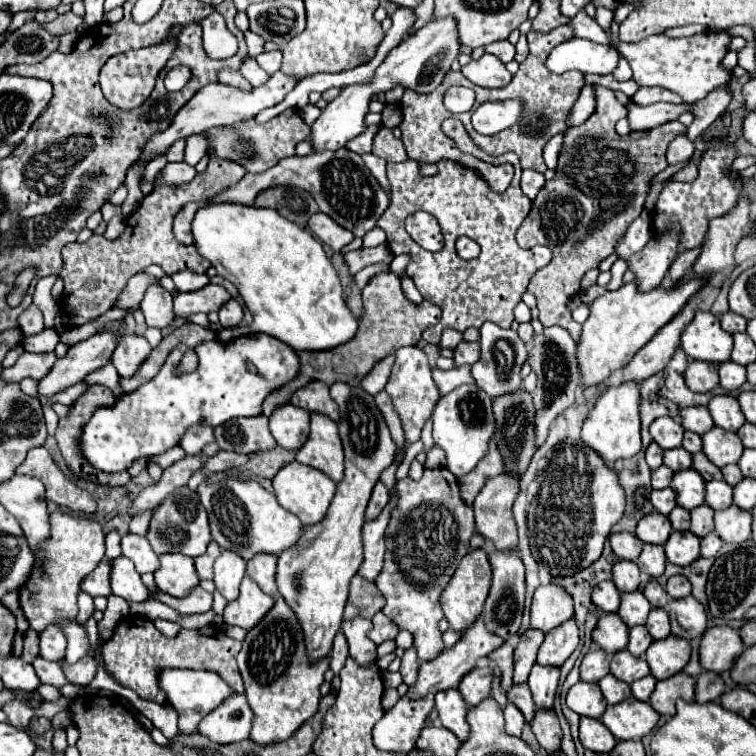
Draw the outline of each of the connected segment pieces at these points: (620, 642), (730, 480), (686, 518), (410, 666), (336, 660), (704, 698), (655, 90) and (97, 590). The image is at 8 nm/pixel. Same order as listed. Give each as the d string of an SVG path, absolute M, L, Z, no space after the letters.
M608 613L598 619L596 629L592 631L592 641L604 649L606 653L618 653L626 649L628 643L628 627L616 613Z
M726 465L726 467L722 467L722 475L724 475L724 481L726 481L728 485L732 485L732 487L744 477L738 465Z
M674 507L674 511L668 515L672 521L672 527L676 531L688 531L690 529L690 513L682 507Z
M410 647L404 651L402 655L402 665L400 665L400 675L404 679L404 683L410 687L416 683L416 677L418 677L418 667L420 667L420 661L416 657L416 647Z
M342 631L336 635L332 651L330 651L330 669L334 671L334 675L340 673L340 669L344 667L344 661L348 659L348 643L346 637L342 635Z
M712 671L700 673L700 677L696 679L696 701L698 703L718 701L722 693L724 693L724 681L718 673L712 673Z
M640 87L638 93L632 97L632 101L636 101L638 105L652 105L658 101L670 101L670 103L682 103L678 99L678 95L674 95L672 91L664 91L662 87Z
M104 559L104 561L82 581L80 589L86 591L86 593L90 593L92 597L96 597L96 595L102 595L102 597L112 595L112 591L110 591L110 569L112 569L110 561Z

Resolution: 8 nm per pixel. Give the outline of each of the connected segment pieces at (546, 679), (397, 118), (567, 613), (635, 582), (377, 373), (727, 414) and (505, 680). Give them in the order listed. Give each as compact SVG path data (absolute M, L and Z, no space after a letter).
M536 663L528 679L528 687L532 691L536 709L552 709L556 687L558 687L558 677L560 677L558 667L538 667Z
M386 105L382 111L382 125L384 127L398 127L402 123L402 113L398 105Z
M550 583L536 589L530 609L530 627L540 629L542 633L550 633L560 627L574 615L574 605L570 595L562 591L562 587Z
M616 561L612 569L612 581L620 593L630 593L640 587L640 569L634 561Z
M390 355L390 359L382 361L378 367L374 367L374 371L370 371L370 375L366 375L366 379L362 379L360 387L370 393L370 395L376 395L380 393L386 383L388 383L388 377L390 377L390 367L394 363L394 355Z
M730 395L712 397L708 409L714 423L726 431L738 431L738 427L742 427L742 423L746 421L736 397L730 397Z
M504 643L504 645L500 645L496 651L492 651L488 655L488 659L496 661L500 665L500 669L502 669L502 685L504 685L504 689L510 689L510 685L512 685L512 665L514 665L512 655L514 655L512 643Z

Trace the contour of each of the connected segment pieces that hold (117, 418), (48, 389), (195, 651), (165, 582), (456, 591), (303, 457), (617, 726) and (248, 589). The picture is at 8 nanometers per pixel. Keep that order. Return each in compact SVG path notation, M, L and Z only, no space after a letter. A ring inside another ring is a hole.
M262 333L238 337L232 345L218 339L200 343L194 347L198 355L196 371L176 375L176 365L186 349L186 345L174 347L160 373L146 387L122 395L112 407L100 407L92 415L82 433L82 453L96 469L116 473L128 469L138 457L156 457L178 445L186 429L196 423L206 421L208 427L218 427L228 419L256 417L262 413L264 399L288 385L300 371L296 351ZM248 363L256 365L258 375L248 371Z
M92 335L90 339L76 343L68 349L66 357L58 359L50 373L38 383L38 399L54 397L56 393L84 381L86 375L100 369L110 361L112 351L116 349L110 335Z
M139 617L121 621L116 627L116 635L102 645L102 657L106 661L106 671L124 687L134 689L142 699L154 703L166 703L166 693L158 685L158 673L162 669L206 669L222 675L236 693L242 693L242 677L236 665L236 655L242 643L220 633L214 637L216 629L188 631L182 629L174 639L164 637L151 621Z
M160 555L160 569L154 573L154 577L158 589L176 599L188 597L200 583L194 571L194 563L186 555Z
M482 549L470 551L462 559L462 563L456 569L454 577L450 579L450 583L446 587L446 593L442 593L442 597L440 597L440 605L444 609L444 615L446 615L446 619L448 619L448 623L454 631L466 631L478 619L478 615L482 613L482 607L484 607L484 601L488 597L488 589L490 589L490 563L488 563L488 557Z
M312 415L310 427L310 439L298 449L296 461L326 473L334 483L340 483L344 477L344 453L338 425L330 423L326 415Z
M634 697L618 705L610 705L602 715L602 723L616 739L642 739L656 727L658 719L660 715L650 707L650 703Z
M246 577L240 587L240 597L234 603L228 603L224 611L226 625L238 625L246 631L256 627L262 617L274 607L274 597L260 591L260 587Z

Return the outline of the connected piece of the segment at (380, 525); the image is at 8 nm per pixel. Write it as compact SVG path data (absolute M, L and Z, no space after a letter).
M394 495L394 499L390 499L390 503L384 507L382 517L368 521L362 527L362 543L364 543L364 561L360 565L360 575L368 581L374 581L378 577L378 573L382 571L382 563L384 563L384 529L388 525L390 513L394 509L394 503L398 501L398 497Z

